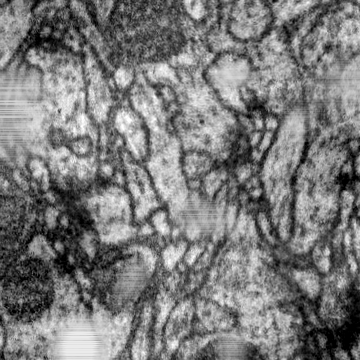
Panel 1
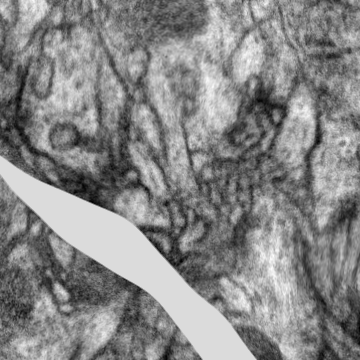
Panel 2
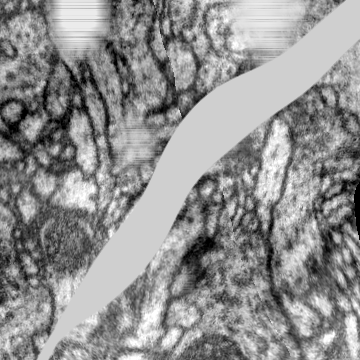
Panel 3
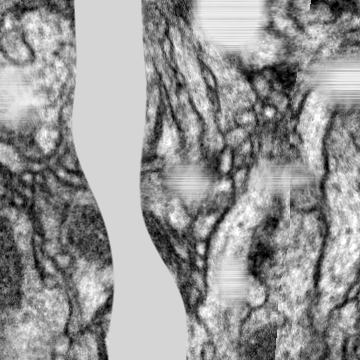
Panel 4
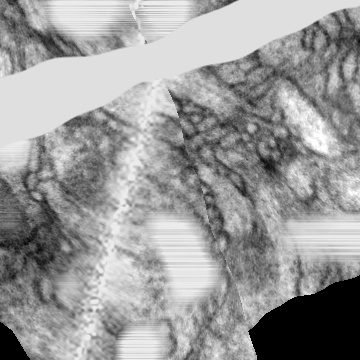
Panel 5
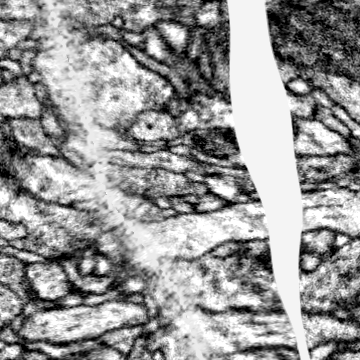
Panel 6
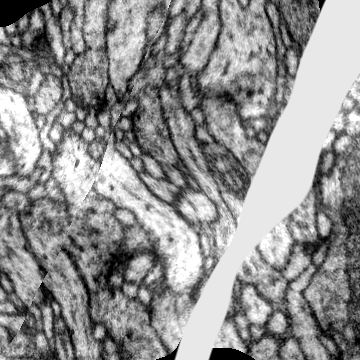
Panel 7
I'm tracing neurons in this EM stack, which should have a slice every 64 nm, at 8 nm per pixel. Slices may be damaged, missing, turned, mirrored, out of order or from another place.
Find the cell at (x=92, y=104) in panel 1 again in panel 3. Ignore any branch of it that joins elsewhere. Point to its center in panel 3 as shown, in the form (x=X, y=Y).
(x=57, y=99)

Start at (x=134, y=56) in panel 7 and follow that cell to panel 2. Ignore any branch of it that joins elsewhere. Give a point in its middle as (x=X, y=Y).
(x=178, y=170)

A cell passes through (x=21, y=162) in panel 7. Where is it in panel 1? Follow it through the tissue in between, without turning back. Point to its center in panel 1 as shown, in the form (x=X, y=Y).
(x=277, y=168)

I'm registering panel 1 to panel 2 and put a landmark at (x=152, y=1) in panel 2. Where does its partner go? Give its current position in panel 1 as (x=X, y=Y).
(x=142, y=18)

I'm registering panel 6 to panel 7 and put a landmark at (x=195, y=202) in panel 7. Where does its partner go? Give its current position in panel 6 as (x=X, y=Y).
(x=222, y=190)

